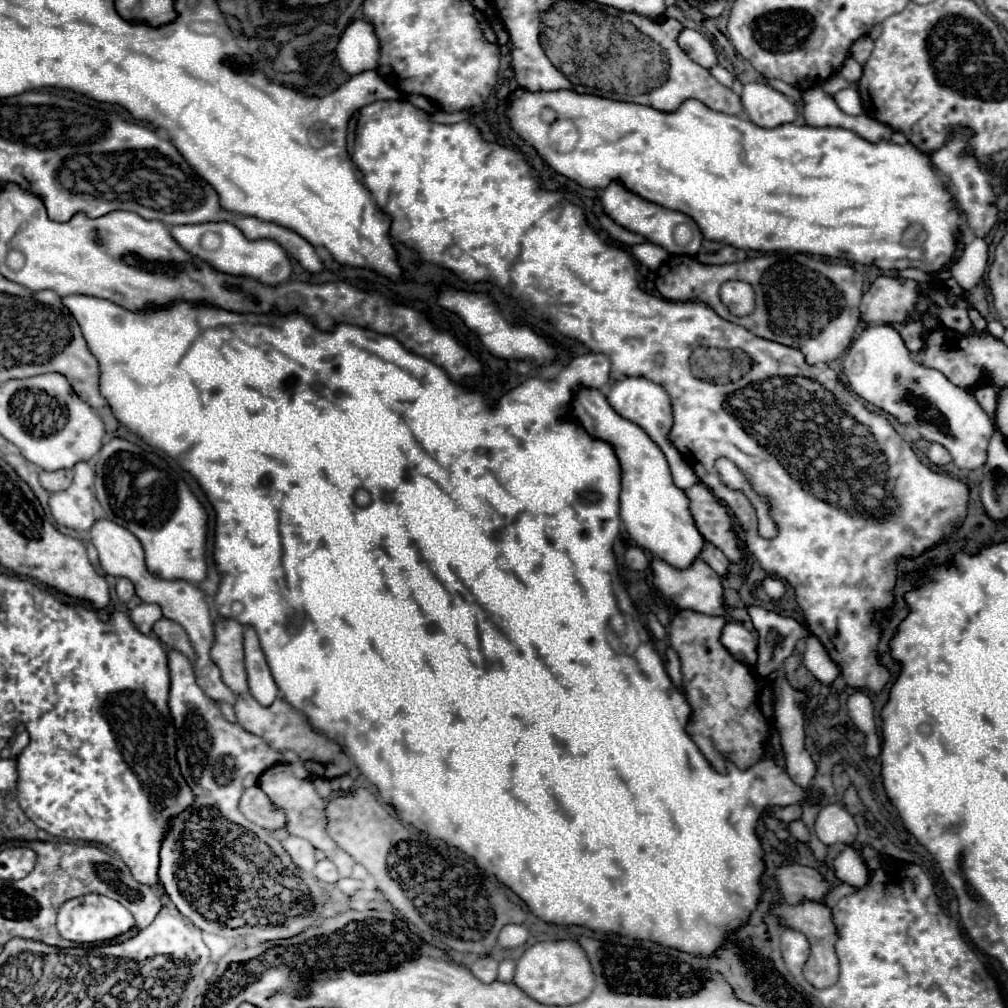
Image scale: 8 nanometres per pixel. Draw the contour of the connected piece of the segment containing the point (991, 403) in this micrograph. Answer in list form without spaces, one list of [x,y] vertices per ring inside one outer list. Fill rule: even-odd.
[[[985,384],[985,386],[979,386],[975,388],[973,392],[975,400],[981,404],[981,408],[991,416],[991,420],[995,422],[995,412],[997,412],[997,388],[991,386],[991,384]]]

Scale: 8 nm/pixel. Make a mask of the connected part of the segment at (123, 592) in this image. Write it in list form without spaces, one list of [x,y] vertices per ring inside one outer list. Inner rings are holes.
[[[119,578],[117,580],[117,596],[121,600],[125,600],[125,602],[129,602],[131,596],[135,596],[135,588],[133,588],[131,580],[127,580],[127,578]]]

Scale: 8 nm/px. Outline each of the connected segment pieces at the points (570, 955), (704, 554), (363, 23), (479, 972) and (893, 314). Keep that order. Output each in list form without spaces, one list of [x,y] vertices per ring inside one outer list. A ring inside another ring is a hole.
[[[575,940],[537,942],[529,946],[517,960],[515,980],[527,996],[547,1006],[571,1006],[585,1000],[595,986],[595,974],[587,960],[587,954]]]
[[[705,542],[705,546],[703,546],[703,550],[701,550],[701,554],[699,554],[699,558],[701,560],[705,560],[719,576],[725,576],[727,574],[727,566],[729,566],[729,560],[723,556],[723,552],[717,548],[717,546],[713,546],[713,544],[709,544],[709,542]]]
[[[353,20],[337,42],[339,66],[347,74],[361,74],[377,68],[379,40],[367,20]]]
[[[479,956],[473,964],[471,964],[471,972],[483,980],[483,982],[493,982],[497,978],[497,966],[499,962],[489,958],[489,956]]]
[[[877,276],[861,300],[861,320],[867,324],[903,324],[915,314],[921,286],[915,280]]]

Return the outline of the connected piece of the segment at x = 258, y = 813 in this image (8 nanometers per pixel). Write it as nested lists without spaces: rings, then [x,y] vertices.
[[[251,786],[243,792],[241,798],[241,812],[257,826],[267,828],[267,830],[281,830],[287,826],[287,818],[285,812],[281,808],[277,808],[269,796],[259,788],[259,786]]]

